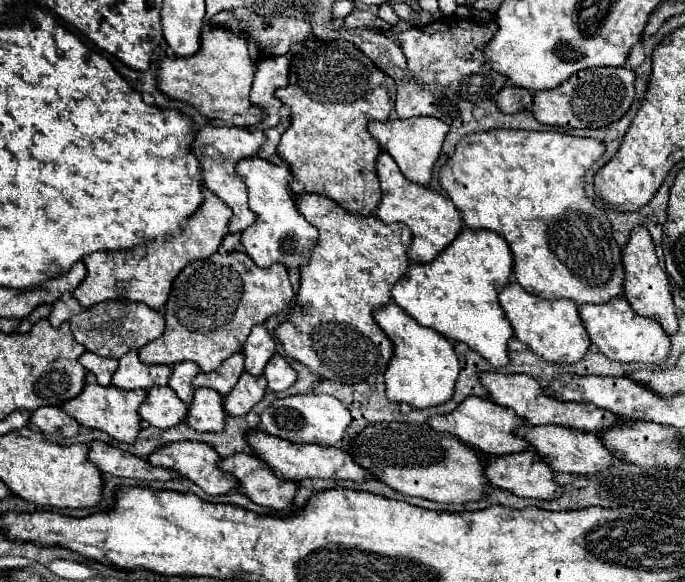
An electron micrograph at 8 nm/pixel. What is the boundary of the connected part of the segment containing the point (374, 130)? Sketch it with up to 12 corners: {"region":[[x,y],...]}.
{"region":[[370,121],[368,131],[416,185],[430,187],[448,125]]}

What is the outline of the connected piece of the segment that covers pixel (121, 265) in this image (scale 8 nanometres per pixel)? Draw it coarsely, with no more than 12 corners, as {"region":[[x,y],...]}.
{"region":[[216,195],[170,241],[90,253],[82,307],[160,311],[174,277],[220,249],[232,217]]}

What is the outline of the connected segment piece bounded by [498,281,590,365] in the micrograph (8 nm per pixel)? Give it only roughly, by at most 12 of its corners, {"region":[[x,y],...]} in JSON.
{"region":[[516,281],[500,305],[516,339],[550,363],[590,349],[576,303],[544,299]]}

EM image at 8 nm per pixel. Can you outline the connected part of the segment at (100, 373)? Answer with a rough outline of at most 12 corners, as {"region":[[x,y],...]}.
{"region":[[86,351],[78,361],[108,387],[118,369],[116,359]]}

